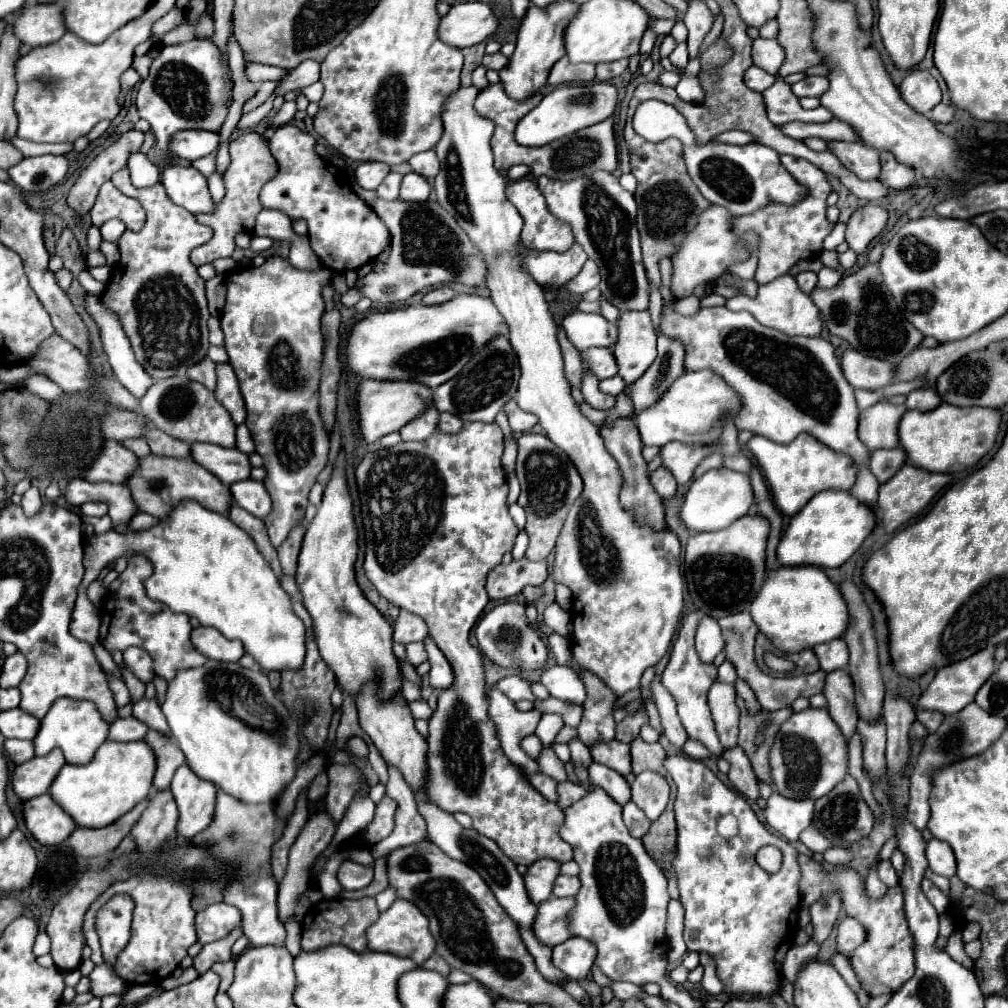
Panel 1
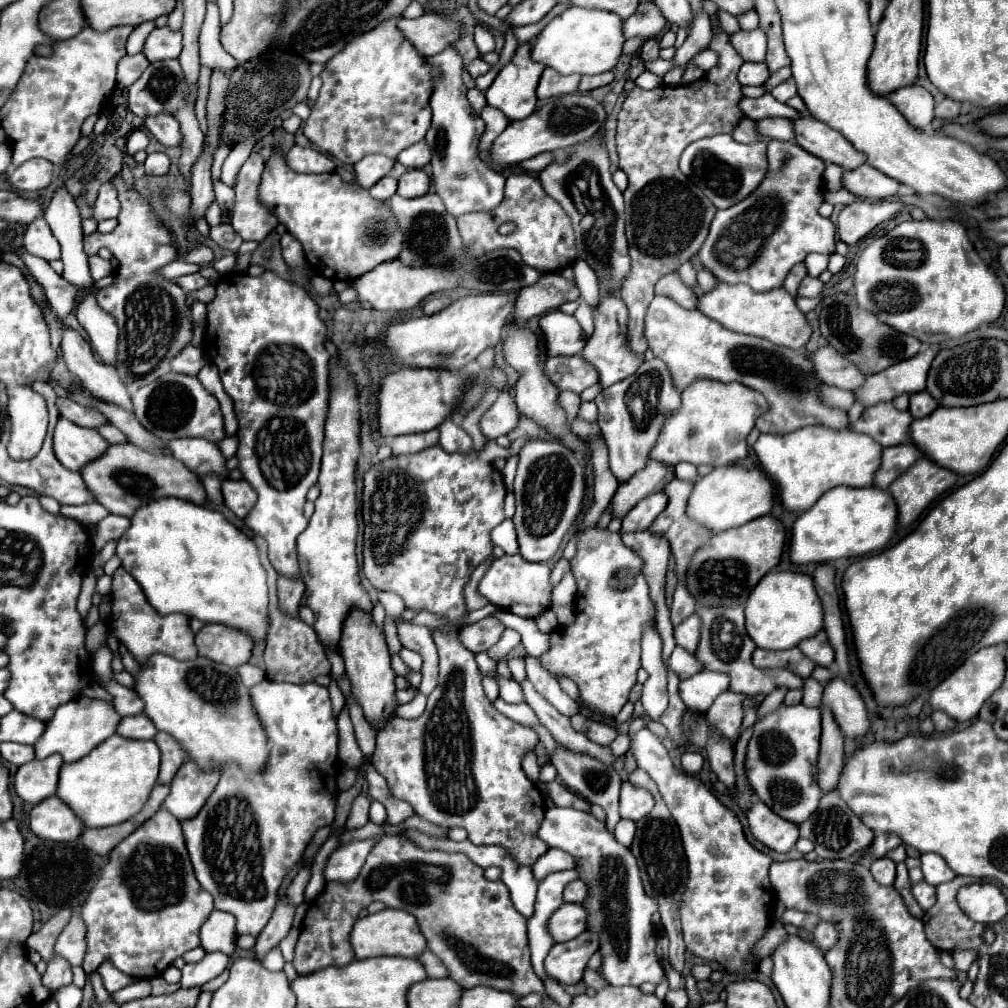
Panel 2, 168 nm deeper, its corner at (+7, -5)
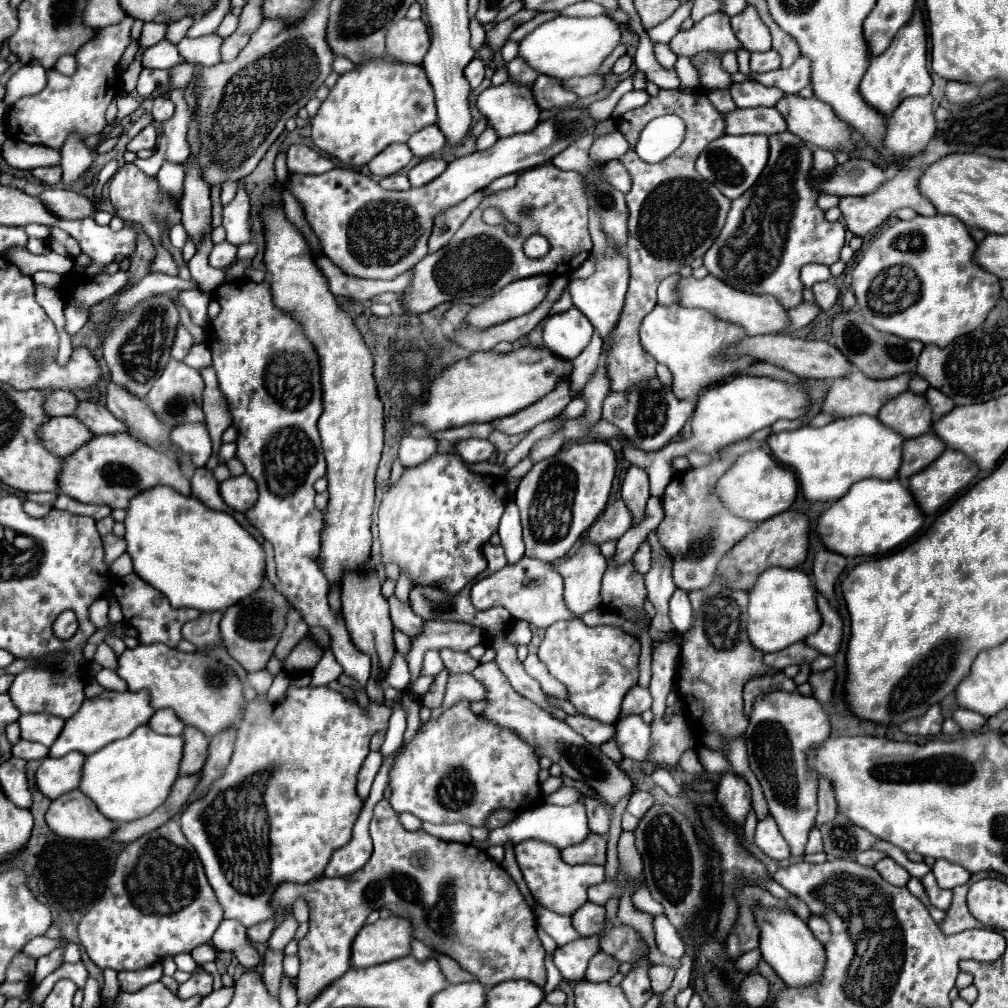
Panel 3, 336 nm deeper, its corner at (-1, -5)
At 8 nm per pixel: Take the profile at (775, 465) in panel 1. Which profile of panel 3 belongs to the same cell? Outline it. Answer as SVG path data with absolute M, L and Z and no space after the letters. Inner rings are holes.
M852 415L826 423L824 427L800 427L794 431L782 431L768 439L772 455L788 469L792 469L800 481L802 493L810 501L836 501L848 493L848 489L866 477L894 479L902 463L902 443L904 437L896 435L888 427L880 425L880 419L870 415Z

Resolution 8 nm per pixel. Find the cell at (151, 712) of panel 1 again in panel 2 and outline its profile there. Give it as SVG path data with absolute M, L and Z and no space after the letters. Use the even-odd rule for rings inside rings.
M110 681L106 685L106 691L114 697L114 709L126 717L126 715L140 715L144 711L144 701L128 687L116 683L116 681Z

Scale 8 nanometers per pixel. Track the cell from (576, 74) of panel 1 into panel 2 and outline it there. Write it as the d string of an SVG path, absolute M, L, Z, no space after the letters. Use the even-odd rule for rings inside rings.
M552 67L544 69L536 95L538 99L548 99L548 97L558 97L566 93L576 93L580 83L580 75L560 75L558 71L552 71Z

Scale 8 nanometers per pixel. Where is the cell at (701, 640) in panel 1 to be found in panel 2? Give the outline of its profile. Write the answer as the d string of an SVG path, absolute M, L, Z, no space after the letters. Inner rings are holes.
M694 613L694 615L690 615L690 619L686 619L682 625L678 625L674 631L674 639L680 647L684 647L688 653L694 655L698 641L700 641L700 617Z

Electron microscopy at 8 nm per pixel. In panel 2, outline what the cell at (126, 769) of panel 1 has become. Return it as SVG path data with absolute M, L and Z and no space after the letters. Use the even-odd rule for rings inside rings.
M112 735L92 753L60 769L56 795L82 819L84 827L108 827L136 815L156 785L160 751L154 741L132 741Z

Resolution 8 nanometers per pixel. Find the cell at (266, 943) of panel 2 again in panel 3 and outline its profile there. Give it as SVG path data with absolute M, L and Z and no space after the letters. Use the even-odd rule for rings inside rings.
M268 949L266 955L264 955L264 963L262 963L264 985L268 987L268 993L272 993L274 997L278 997L280 983L282 983L282 977L284 977L282 957L284 957L284 953L276 953L276 951L270 951Z

